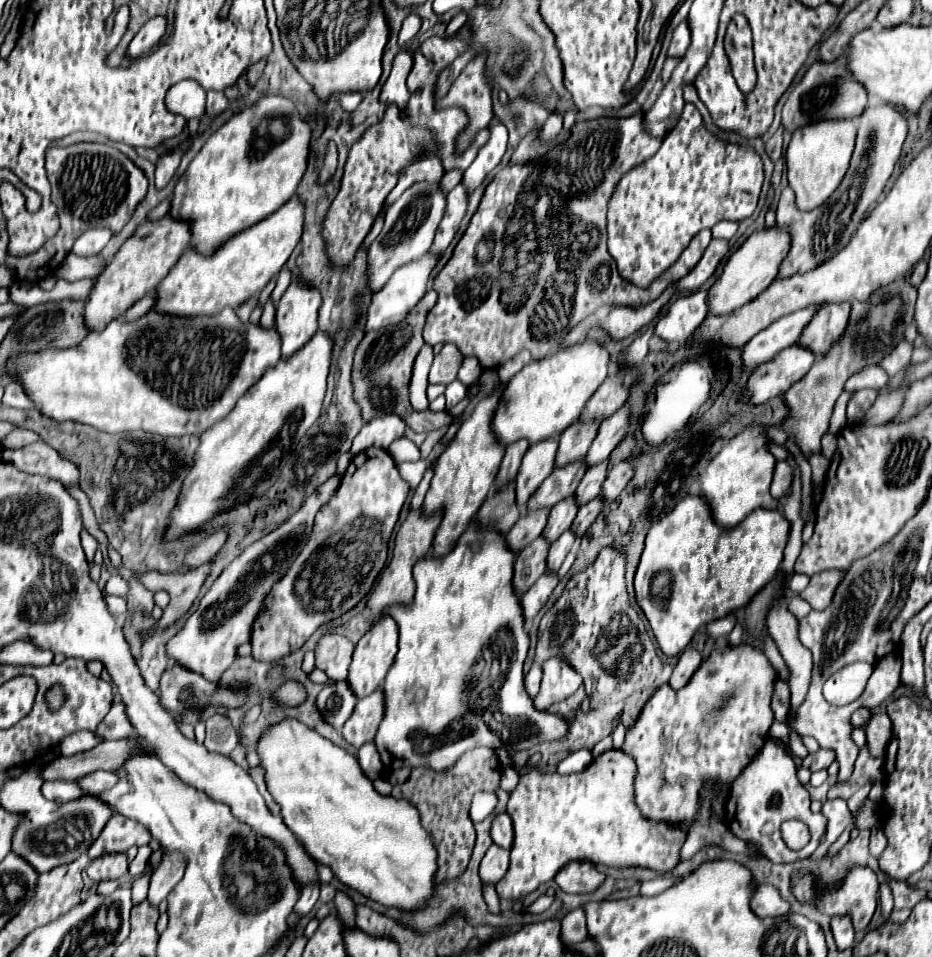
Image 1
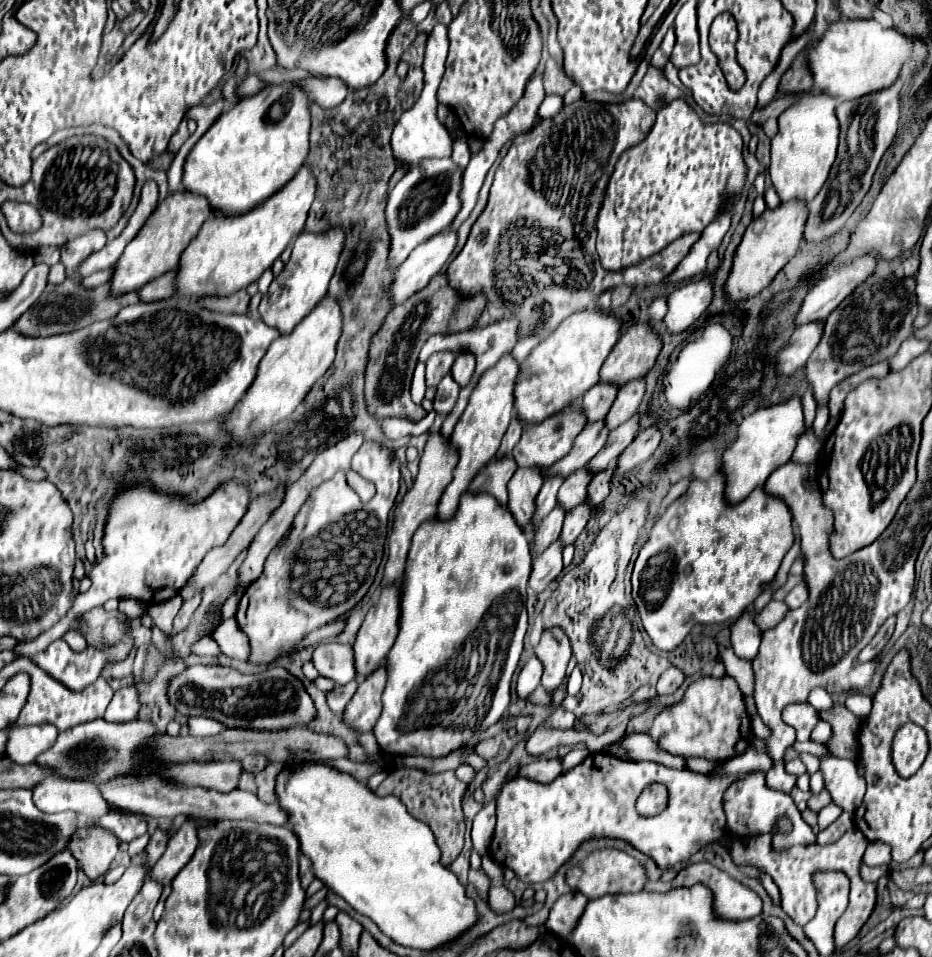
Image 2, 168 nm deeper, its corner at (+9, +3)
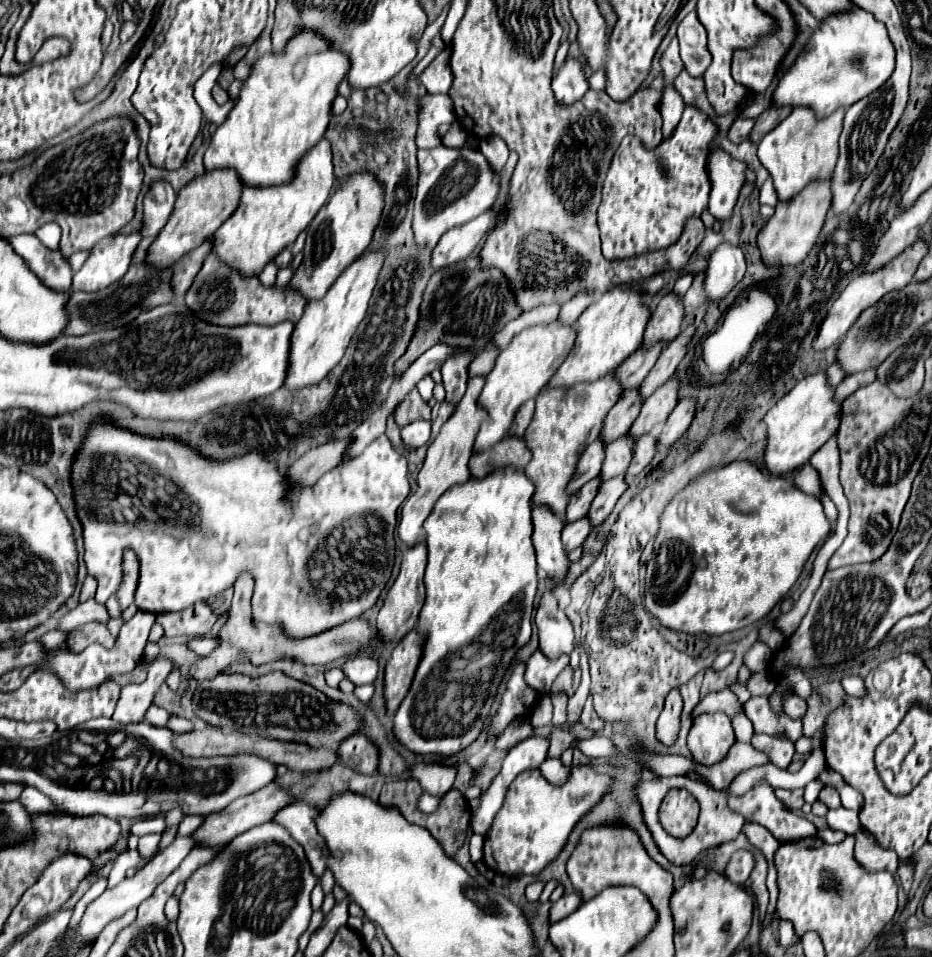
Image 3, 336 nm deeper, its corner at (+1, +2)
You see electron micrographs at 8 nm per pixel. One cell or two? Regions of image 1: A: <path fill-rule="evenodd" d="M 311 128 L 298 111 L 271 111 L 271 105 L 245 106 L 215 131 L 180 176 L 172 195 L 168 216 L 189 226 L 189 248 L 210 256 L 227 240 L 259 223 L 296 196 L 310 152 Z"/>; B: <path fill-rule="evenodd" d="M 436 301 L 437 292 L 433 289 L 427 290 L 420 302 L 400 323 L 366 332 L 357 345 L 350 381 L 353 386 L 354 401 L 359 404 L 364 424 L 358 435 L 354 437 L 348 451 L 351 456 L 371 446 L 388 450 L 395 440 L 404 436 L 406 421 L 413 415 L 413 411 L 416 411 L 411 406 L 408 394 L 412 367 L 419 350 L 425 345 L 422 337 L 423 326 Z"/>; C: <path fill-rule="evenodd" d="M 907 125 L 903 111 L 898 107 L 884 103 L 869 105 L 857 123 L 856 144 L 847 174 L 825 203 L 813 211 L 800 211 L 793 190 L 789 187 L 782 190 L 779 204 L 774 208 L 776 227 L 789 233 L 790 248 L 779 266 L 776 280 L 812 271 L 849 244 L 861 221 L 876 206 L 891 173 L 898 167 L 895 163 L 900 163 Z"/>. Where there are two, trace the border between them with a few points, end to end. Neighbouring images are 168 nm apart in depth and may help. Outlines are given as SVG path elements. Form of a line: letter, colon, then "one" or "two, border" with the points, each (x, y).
A: one
B: two, border (405, 422), (395, 413), (387, 413), (373, 417), (364, 424)
C: one

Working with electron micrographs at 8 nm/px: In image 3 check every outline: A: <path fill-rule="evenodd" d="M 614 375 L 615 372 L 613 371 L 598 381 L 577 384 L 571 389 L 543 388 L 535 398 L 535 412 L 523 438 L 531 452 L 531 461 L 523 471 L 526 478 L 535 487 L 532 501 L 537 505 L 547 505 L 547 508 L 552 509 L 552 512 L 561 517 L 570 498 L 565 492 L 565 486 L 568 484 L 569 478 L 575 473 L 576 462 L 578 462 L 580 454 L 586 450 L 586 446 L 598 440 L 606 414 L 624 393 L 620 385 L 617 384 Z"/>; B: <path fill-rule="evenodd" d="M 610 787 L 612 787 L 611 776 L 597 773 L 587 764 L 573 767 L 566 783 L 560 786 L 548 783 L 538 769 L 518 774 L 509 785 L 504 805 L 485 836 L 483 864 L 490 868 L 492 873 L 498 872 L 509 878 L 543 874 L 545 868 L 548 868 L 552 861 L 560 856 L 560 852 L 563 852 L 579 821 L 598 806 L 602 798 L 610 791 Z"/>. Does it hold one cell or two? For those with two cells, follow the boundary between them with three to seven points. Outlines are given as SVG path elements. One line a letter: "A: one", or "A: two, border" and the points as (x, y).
A: one
B: one

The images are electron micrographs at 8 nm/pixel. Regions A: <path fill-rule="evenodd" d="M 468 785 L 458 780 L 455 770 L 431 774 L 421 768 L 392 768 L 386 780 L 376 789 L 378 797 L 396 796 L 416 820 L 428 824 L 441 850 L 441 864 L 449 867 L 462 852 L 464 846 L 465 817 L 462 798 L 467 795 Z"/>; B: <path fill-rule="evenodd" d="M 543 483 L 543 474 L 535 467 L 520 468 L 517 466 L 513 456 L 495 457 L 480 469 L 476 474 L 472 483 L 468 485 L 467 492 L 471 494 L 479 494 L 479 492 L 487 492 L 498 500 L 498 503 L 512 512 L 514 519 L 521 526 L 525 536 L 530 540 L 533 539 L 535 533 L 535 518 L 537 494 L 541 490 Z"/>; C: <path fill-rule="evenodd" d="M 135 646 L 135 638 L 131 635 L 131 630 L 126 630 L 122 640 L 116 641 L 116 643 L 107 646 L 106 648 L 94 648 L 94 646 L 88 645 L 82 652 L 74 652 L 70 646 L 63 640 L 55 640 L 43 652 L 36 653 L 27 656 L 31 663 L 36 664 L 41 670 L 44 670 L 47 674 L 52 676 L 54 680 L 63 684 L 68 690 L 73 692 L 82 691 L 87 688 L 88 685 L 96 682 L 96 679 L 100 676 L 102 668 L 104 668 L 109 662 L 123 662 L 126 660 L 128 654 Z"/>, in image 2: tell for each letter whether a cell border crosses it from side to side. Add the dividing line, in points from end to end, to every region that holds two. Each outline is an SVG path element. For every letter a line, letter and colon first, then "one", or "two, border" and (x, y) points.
A: one
B: two, border (519, 467), (506, 485), (508, 492), (507, 506)
C: one

